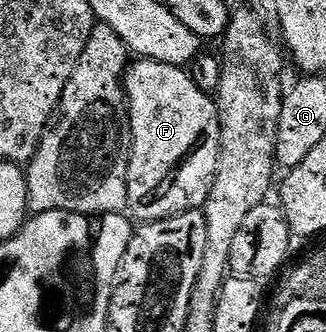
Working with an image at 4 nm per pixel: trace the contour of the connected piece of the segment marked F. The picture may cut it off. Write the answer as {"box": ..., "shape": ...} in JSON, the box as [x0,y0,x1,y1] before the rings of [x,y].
{"box":[123,58,221,223],"shape":[[[138,58],[123,76],[130,138],[127,211],[141,223],[154,223],[182,215],[184,211],[204,208],[213,188],[213,183],[205,179],[205,183],[185,183],[173,189],[193,157],[203,153],[203,161],[218,162],[221,152],[217,104],[197,88],[196,81],[187,72],[180,67]]]}

